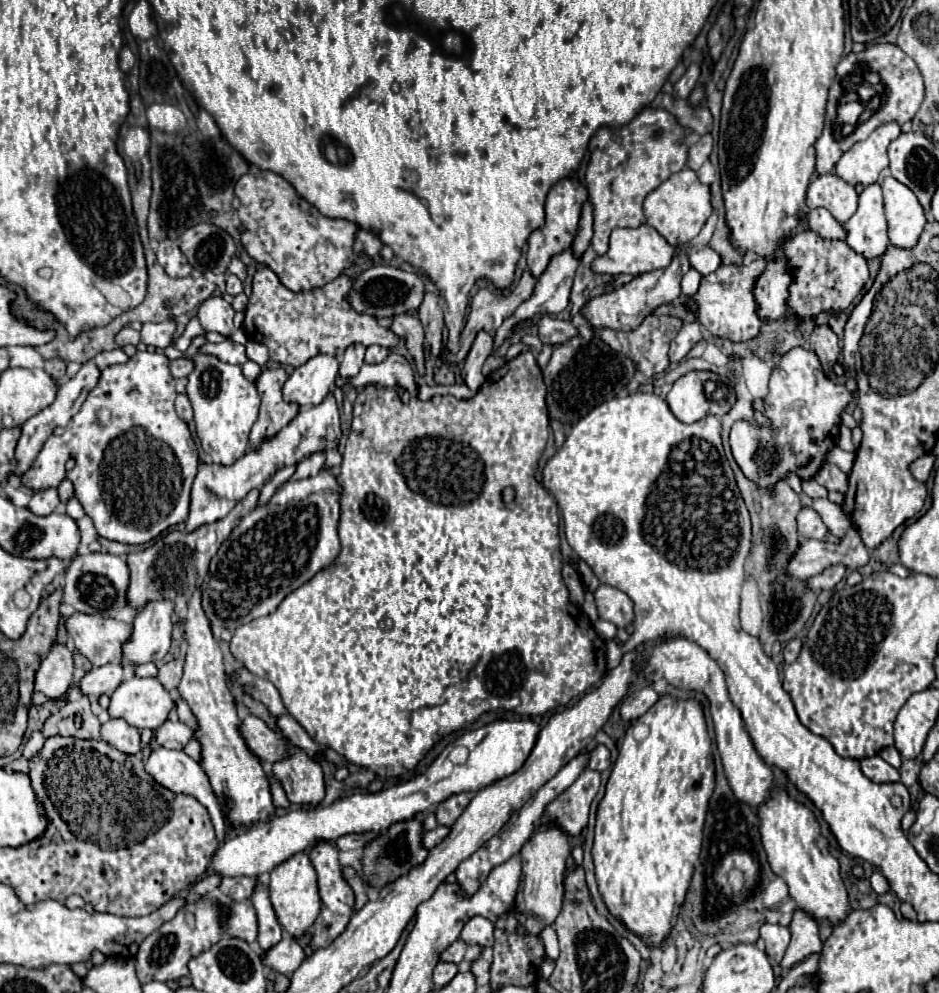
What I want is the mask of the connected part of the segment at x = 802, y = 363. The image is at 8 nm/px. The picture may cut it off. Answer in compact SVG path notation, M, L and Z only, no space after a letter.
M795 347L787 351L779 363L779 367L773 369L771 383L769 383L769 395L765 397L765 415L771 419L771 429L765 431L765 427L759 427L757 423L747 423L747 421L737 421L731 429L729 443L733 457L745 477L749 477L757 485L773 485L779 479L785 479L787 473L795 471L801 479L813 477L821 465L825 463L827 451L835 445L839 437L839 423L841 423L841 413L847 407L851 399L851 393L845 389L845 385L833 383L821 369L819 357L805 347Z

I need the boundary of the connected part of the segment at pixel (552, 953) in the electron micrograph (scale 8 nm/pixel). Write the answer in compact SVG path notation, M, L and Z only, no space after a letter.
M549 925L549 927L545 927L545 929L539 933L539 937L541 937L543 945L545 945L547 957L549 957L549 959L557 959L557 955L559 955L559 945L557 945L557 933L555 933L555 929Z

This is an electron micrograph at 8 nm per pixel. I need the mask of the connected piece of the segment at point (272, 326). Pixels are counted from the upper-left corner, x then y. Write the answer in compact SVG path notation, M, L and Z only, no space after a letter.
M263 267L253 277L253 293L249 297L243 321L245 335L247 339L263 343L269 349L269 357L273 361L291 367L299 367L319 353L341 357L343 351L353 343L361 343L365 347L395 347L399 339L393 331L381 327L369 315L355 313L353 307L345 301L349 289L351 277L341 275L323 289L293 293L281 285L279 277L269 267Z

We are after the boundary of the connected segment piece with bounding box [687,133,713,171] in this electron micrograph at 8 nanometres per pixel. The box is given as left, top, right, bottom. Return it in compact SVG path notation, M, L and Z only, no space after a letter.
M709 133L707 135L701 135L699 141L689 147L689 163L687 165L697 171L709 159L711 147L713 147L713 137Z

